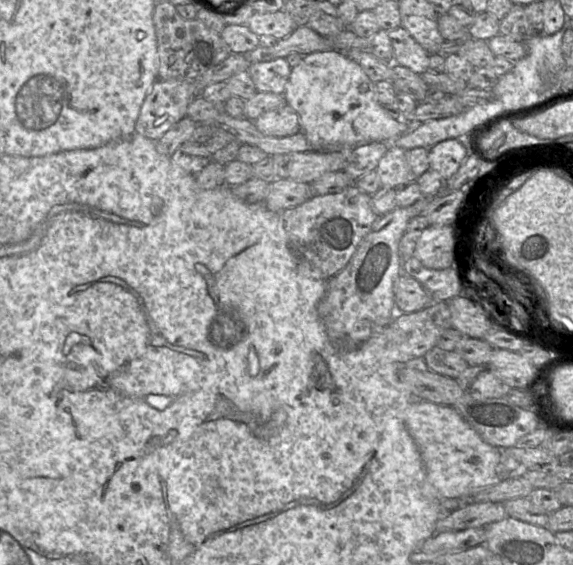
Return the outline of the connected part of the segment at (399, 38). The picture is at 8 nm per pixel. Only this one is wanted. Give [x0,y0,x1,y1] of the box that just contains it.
[388,26,429,74]

